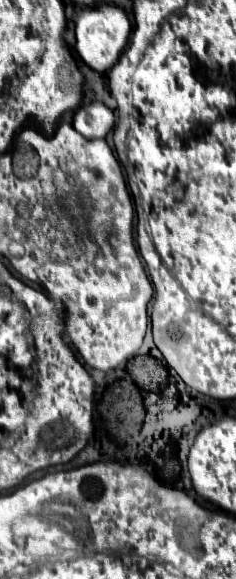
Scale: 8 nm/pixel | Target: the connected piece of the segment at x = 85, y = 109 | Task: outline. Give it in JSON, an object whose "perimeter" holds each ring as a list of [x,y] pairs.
{"perimeter":[[[90,101],[76,109],[72,125],[86,139],[104,139],[106,133],[114,127],[114,113],[104,103]]]}

